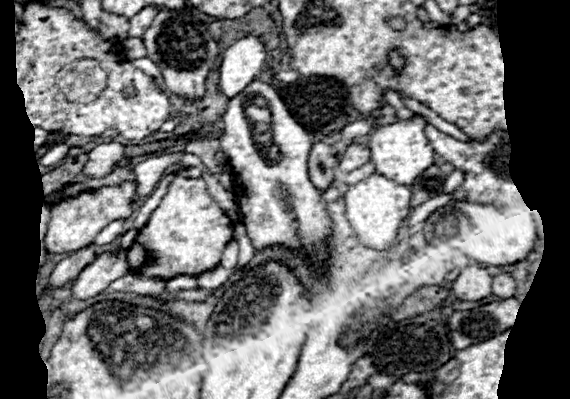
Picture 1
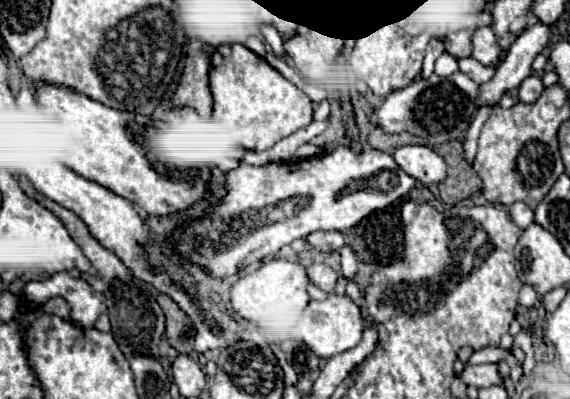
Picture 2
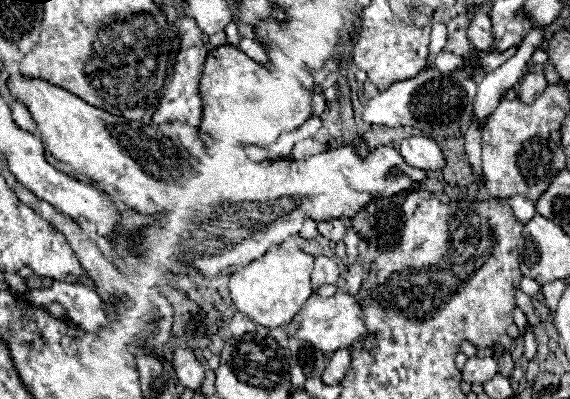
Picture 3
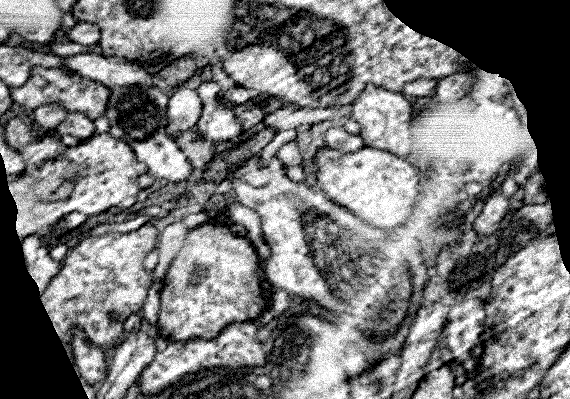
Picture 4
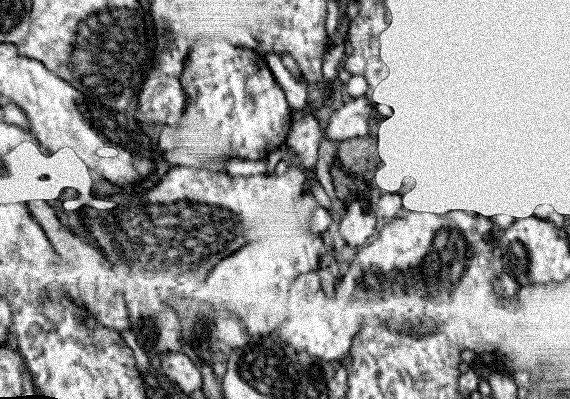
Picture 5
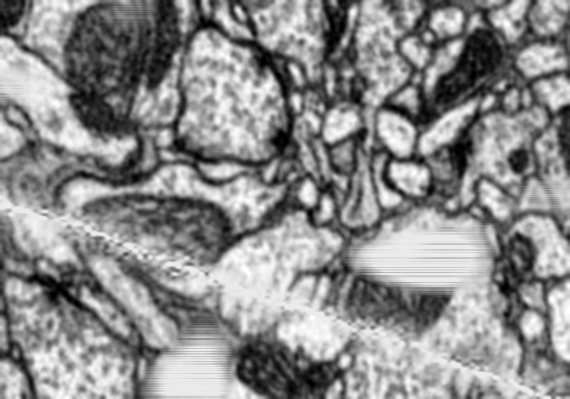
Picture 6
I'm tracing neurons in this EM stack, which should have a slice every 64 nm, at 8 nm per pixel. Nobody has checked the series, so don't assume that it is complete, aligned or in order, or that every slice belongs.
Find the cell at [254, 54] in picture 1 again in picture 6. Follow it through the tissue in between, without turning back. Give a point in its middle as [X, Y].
[398, 134]

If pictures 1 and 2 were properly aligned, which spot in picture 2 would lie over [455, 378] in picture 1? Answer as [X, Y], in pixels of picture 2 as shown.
[99, 357]

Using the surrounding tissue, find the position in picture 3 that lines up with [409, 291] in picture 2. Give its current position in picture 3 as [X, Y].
[413, 285]

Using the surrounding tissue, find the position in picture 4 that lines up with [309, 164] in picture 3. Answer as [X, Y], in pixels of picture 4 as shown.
[246, 200]

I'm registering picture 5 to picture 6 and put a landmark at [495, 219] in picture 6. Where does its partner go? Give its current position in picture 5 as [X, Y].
[494, 221]

